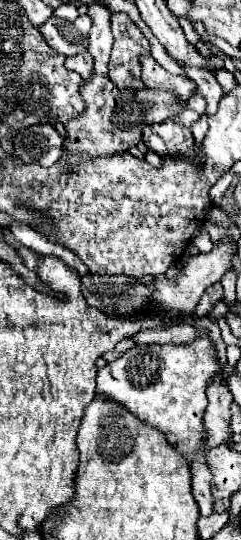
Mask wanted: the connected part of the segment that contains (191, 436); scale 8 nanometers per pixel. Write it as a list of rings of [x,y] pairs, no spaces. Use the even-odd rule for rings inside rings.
[[[210,337],[196,339],[190,345],[138,345],[126,351],[120,359],[108,363],[98,371],[96,393],[120,403],[126,411],[134,413],[142,423],[152,425],[154,429],[166,435],[166,441],[178,449],[180,455],[194,455],[206,451],[206,429],[204,429],[204,411],[206,411],[206,387],[210,377],[220,369],[216,359],[216,349]]]

